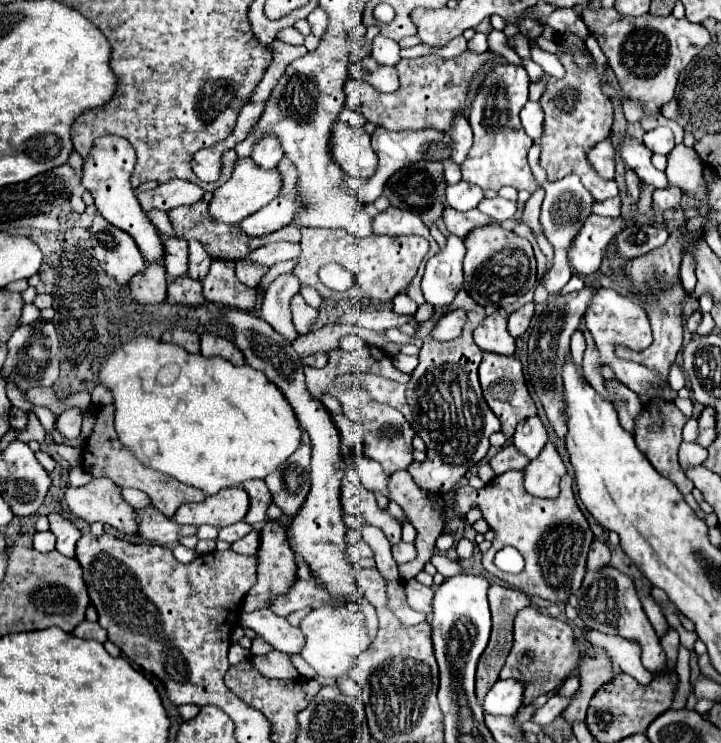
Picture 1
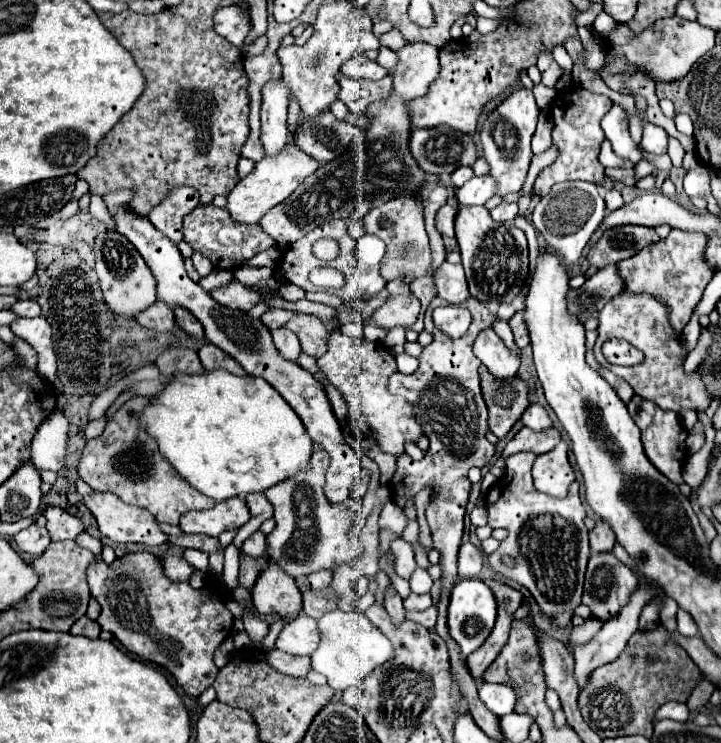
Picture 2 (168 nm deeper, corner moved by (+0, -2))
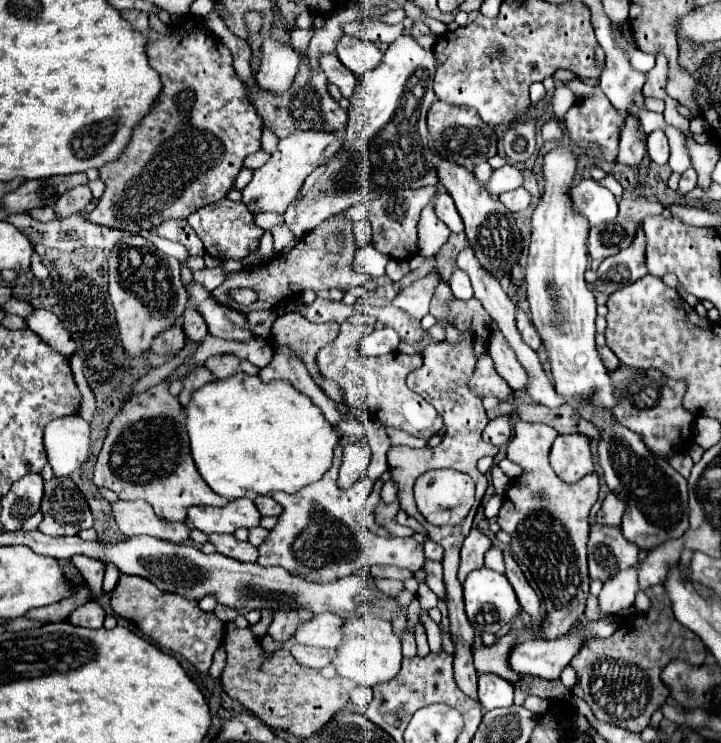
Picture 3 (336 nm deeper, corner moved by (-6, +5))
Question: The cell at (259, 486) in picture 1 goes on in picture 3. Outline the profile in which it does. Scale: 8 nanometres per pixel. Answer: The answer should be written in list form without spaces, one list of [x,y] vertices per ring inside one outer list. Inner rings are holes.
[[[259,495],[255,499],[255,507],[259,509],[261,515],[279,515],[281,513],[281,505],[277,501],[273,501],[269,495]]]

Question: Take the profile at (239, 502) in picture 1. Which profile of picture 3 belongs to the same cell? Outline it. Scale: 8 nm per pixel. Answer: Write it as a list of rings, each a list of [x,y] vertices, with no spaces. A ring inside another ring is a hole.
[[[247,497],[233,499],[225,507],[191,507],[189,521],[203,533],[233,533],[237,527],[257,527],[259,511]]]

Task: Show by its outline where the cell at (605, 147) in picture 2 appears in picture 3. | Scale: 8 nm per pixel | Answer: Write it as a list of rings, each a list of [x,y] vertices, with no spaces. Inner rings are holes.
[[[627,117],[619,137],[617,161],[623,165],[637,165],[645,157],[645,145],[639,135],[639,119]]]

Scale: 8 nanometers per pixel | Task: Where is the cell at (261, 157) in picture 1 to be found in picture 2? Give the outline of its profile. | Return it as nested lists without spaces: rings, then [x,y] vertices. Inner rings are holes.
[[[269,80],[261,90],[261,142],[265,154],[277,154],[287,144],[289,92],[283,80]]]

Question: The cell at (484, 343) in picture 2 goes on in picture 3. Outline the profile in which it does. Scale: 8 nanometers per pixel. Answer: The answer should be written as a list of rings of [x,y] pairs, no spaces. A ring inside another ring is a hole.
[[[499,329],[491,331],[487,353],[491,355],[497,373],[507,381],[507,385],[517,391],[525,387],[525,369],[521,369],[515,353],[509,349],[509,343],[505,341],[503,333]]]

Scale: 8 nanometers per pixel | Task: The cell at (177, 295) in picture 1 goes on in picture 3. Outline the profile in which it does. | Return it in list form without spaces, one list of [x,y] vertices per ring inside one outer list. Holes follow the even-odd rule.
[[[187,307],[185,313],[183,313],[183,331],[185,331],[187,339],[195,341],[195,343],[203,341],[207,337],[207,333],[209,333],[205,319],[193,307]]]

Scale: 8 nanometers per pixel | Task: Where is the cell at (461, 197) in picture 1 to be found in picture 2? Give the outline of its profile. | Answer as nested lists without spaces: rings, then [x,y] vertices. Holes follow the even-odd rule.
[[[475,176],[467,184],[455,190],[455,198],[465,204],[485,204],[489,198],[495,196],[495,180],[493,176]]]

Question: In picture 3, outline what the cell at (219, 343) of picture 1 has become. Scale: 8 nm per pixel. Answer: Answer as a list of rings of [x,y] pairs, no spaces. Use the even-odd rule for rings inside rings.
[[[213,355],[205,361],[205,367],[209,367],[209,371],[221,379],[221,377],[229,377],[233,373],[249,373],[249,375],[257,375],[259,369],[255,365],[251,365],[247,359],[235,357],[235,355]]]

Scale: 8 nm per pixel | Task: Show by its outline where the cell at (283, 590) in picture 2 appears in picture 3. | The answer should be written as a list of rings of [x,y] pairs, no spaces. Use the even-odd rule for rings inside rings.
[[[307,607],[287,609],[287,611],[273,611],[273,621],[269,625],[269,635],[281,643],[289,641],[301,621],[307,621],[307,617],[313,615]]]

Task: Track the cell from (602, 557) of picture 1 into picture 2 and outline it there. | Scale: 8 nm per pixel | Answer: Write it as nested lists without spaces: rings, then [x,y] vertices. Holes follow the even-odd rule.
[[[597,520],[595,528],[589,532],[589,544],[591,544],[591,552],[609,552],[613,550],[617,538],[611,532],[611,526],[603,520]]]

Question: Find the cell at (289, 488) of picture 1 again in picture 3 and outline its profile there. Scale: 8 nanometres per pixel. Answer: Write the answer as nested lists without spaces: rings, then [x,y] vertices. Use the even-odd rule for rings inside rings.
[[[341,445],[335,447],[335,457],[333,457],[333,465],[329,467],[329,471],[315,483],[305,485],[303,489],[299,489],[297,493],[283,493],[283,491],[275,491],[271,497],[281,503],[283,513],[279,515],[279,523],[269,531],[269,537],[263,541],[263,545],[259,547],[259,565],[279,565],[283,569],[287,569],[293,575],[299,575],[307,581],[315,581],[315,583],[325,583],[325,581],[333,581],[345,575],[351,575],[363,567],[373,567],[373,565],[397,565],[397,567],[405,567],[409,571],[419,571],[423,567],[423,547],[413,539],[413,537],[379,537],[375,533],[371,533],[369,529],[365,529],[359,521],[357,515],[363,511],[363,505],[367,501],[367,497],[371,495],[373,483],[369,481],[369,477],[363,477],[359,481],[359,485],[353,485],[347,491],[341,491],[335,481],[337,481],[337,473],[339,473],[339,465],[341,465]]]

